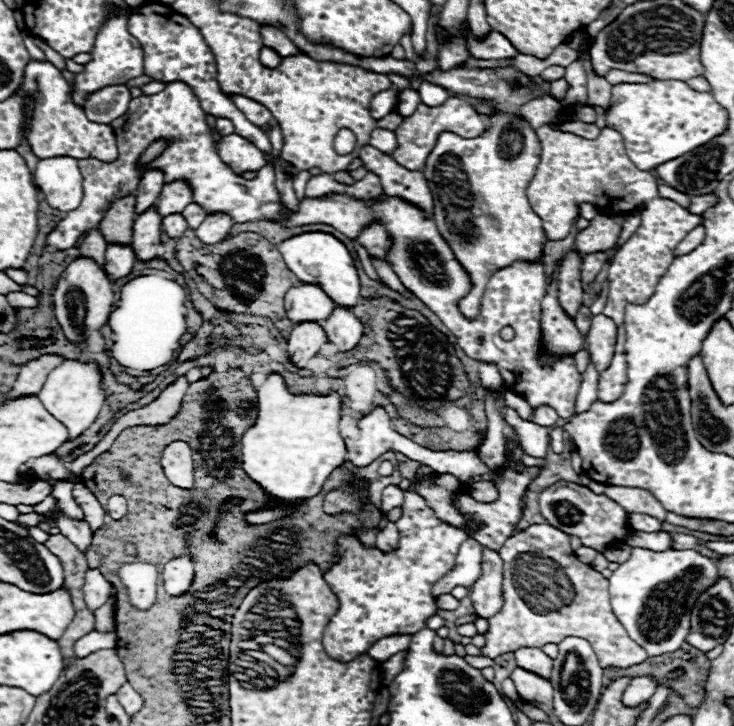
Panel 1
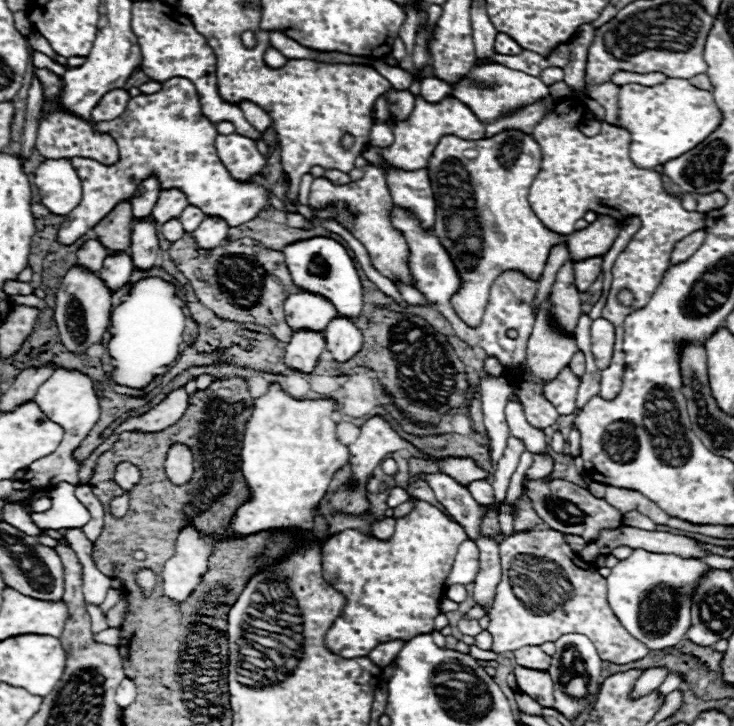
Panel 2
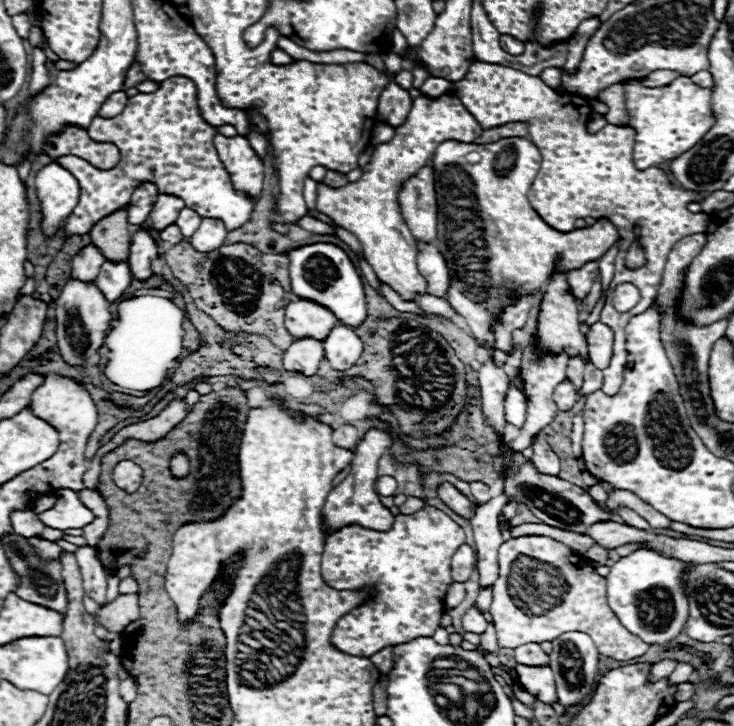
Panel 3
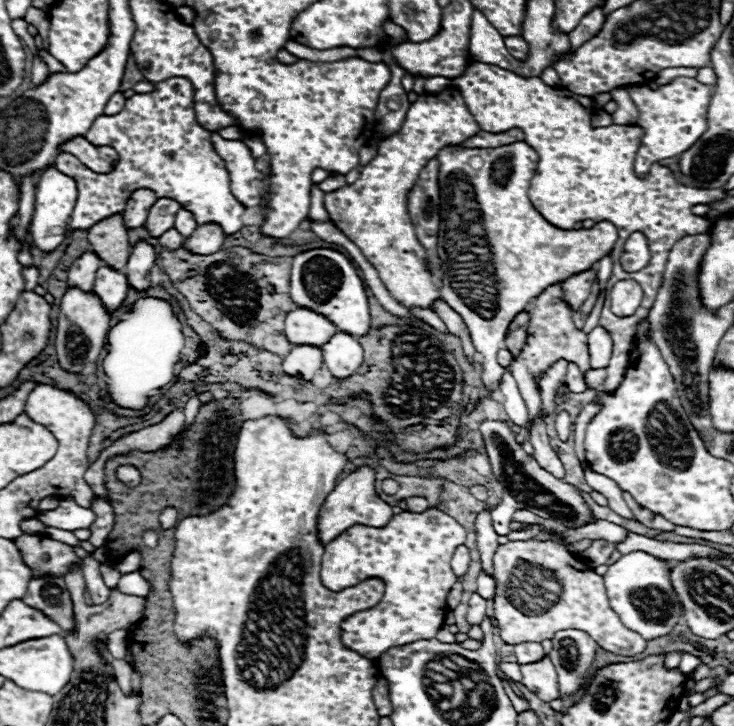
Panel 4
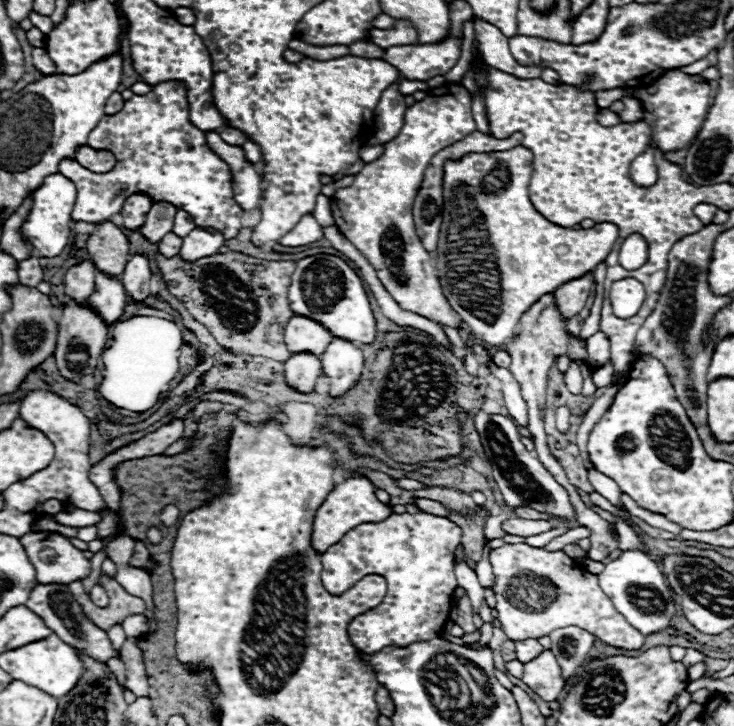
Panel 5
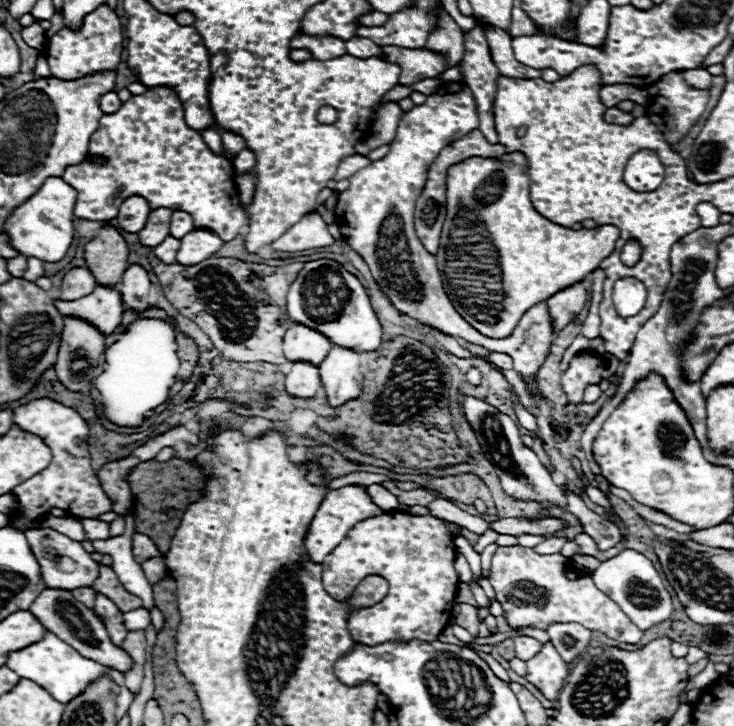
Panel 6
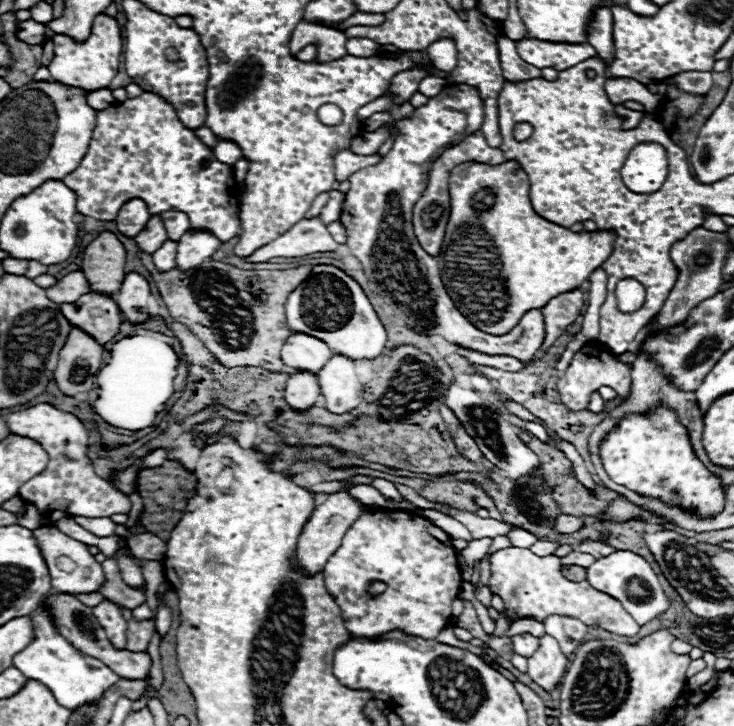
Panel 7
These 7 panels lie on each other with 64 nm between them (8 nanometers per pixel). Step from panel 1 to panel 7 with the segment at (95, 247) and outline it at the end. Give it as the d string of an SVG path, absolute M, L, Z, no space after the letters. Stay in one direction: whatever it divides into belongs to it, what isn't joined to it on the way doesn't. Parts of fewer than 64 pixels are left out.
M74 270L74 272L66 274L60 282L56 282L52 288L48 288L46 292L48 292L48 298L56 304L76 302L76 298L90 292L90 282L86 280L82 270Z

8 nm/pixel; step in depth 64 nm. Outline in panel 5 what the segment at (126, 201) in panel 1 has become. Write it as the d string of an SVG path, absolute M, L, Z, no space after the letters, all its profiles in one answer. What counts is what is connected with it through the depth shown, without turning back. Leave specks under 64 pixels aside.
M114 222L98 224L96 230L88 236L86 248L96 268L110 276L120 276L126 268L126 262L130 260L128 238Z

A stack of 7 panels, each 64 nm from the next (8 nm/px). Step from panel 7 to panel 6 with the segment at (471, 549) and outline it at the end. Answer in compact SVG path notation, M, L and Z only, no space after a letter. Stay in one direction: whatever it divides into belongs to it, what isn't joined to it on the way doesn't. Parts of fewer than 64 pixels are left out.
M486 530L486 532L484 532L484 534L478 538L478 544L474 546L474 550L480 554L480 552L482 552L482 550L484 550L488 544L496 542L496 540L498 540L498 536L500 536L500 534L496 534L494 530Z

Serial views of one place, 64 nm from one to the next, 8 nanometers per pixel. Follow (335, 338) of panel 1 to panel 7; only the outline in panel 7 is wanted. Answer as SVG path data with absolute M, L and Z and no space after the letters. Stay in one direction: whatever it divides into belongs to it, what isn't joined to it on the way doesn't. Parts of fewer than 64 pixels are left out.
M334 354L318 372L324 406L334 414L344 414L362 402L364 388L356 374L356 360Z

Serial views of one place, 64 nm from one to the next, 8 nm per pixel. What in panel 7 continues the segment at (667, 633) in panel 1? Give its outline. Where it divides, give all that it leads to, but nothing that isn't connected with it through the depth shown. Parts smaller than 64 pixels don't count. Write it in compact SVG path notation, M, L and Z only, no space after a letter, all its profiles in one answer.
M618 550L606 558L598 558L590 568L586 568L586 580L596 590L612 594L612 598L620 600L624 610L628 610L628 614L632 614L632 618L636 618L640 626L644 626L646 622L664 614L670 608L670 600L664 594L650 562L630 550Z

